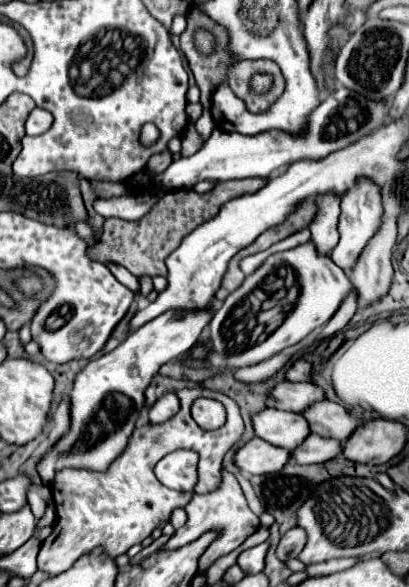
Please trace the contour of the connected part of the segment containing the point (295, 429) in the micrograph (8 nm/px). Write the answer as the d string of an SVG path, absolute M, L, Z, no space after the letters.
M265 408L261 412L255 412L251 420L255 436L279 448L293 450L305 436L309 436L305 418L295 412Z

